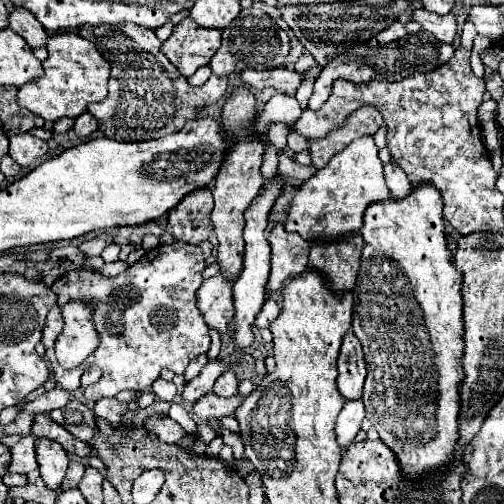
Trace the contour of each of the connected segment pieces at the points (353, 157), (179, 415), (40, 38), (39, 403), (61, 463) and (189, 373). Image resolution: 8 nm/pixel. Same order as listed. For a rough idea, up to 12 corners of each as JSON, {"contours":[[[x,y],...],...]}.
{"contours":[[[372,136],[296,192],[284,228],[308,242],[354,236],[388,200]],[[172,404],[168,416],[174,418],[188,434],[196,436],[194,420],[186,408]],[[14,6],[10,28],[30,44],[40,48],[48,32],[36,16]],[[56,386],[42,394],[24,410],[52,412],[70,402],[70,394]],[[38,438],[38,470],[44,484],[60,490],[70,462],[54,440]],[[206,354],[188,364],[184,378],[192,380],[208,364]]]}

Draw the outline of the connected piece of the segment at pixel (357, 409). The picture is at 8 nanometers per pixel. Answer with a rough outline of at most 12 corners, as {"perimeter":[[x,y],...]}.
{"perimeter":[[348,400],[338,414],[336,434],[342,452],[364,420],[362,400]]}

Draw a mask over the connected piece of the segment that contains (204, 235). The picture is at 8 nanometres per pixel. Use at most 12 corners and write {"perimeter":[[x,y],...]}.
{"perimeter":[[196,190],[168,212],[174,240],[200,244],[212,232],[212,192]]}

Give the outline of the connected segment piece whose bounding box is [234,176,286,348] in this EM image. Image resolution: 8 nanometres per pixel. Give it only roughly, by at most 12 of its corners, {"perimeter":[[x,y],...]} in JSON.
{"perimeter":[[268,178],[244,213],[244,270],[234,284],[234,342],[254,340],[266,294],[268,214],[286,182]]}

